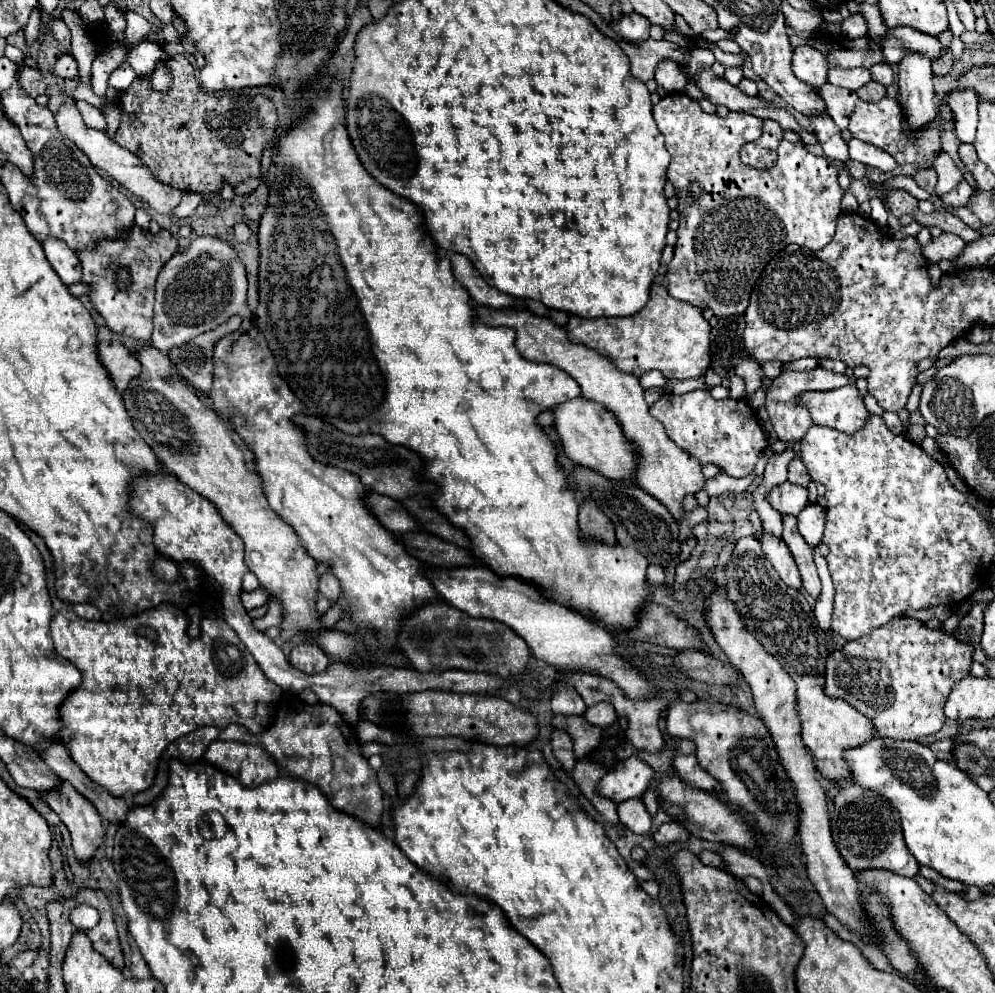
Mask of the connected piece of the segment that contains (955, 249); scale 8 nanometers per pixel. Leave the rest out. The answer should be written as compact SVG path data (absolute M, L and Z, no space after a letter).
M944 232L940 238L934 238L928 246L922 246L922 254L928 262L938 262L942 258L954 260L964 252L964 248L966 248L966 242L962 238Z

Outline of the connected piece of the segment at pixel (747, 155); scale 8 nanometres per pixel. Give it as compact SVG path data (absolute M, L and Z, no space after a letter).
M764 120L762 136L742 146L740 150L742 162L756 170L768 170L776 162L776 148L780 140L782 140L782 128L772 120Z

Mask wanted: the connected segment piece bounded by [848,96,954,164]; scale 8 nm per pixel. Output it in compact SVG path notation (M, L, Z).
M886 96L880 102L858 100L856 108L850 114L848 130L852 132L854 138L874 144L874 146L886 150L888 154L892 154L898 164L926 164L926 162L934 162L938 158L938 154L942 152L940 134L942 134L944 120L954 120L954 112L948 104L948 96L944 96L940 100L936 120L932 120L928 126L924 126L920 130L906 130L906 112L904 112L902 104L898 102L898 98Z

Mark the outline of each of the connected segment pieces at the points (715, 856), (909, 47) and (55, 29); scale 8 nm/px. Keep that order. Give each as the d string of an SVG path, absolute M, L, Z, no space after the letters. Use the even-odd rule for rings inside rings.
M704 850L704 852L700 852L700 856L698 856L706 866L718 866L718 868L722 868L722 870L728 870L728 866L724 864L724 858L718 854L718 852L710 852L710 850Z
M908 26L888 28L888 34L880 38L880 48L888 64L896 64L906 52L922 52L930 58L936 58L942 52L942 46L934 36Z
M54 18L54 20L48 24L48 28L50 28L54 40L56 40L64 50L70 50L70 42L72 42L72 38L70 38L70 30L68 30L68 26L64 24L64 20Z

